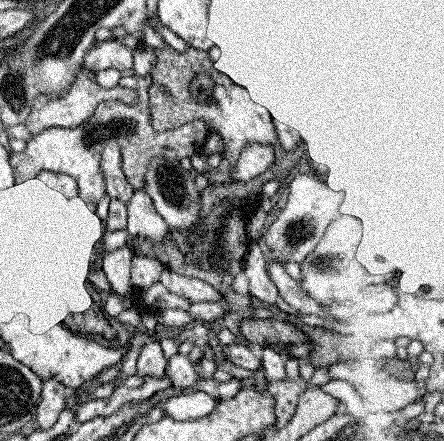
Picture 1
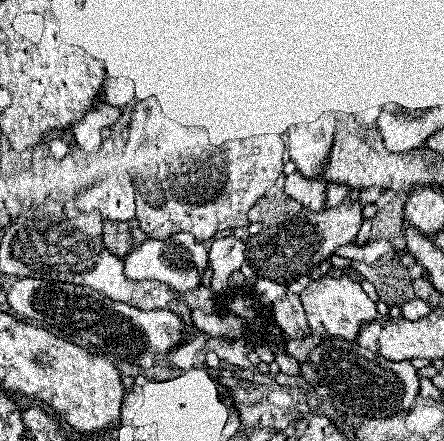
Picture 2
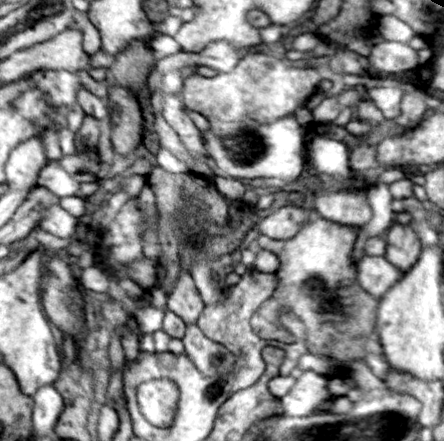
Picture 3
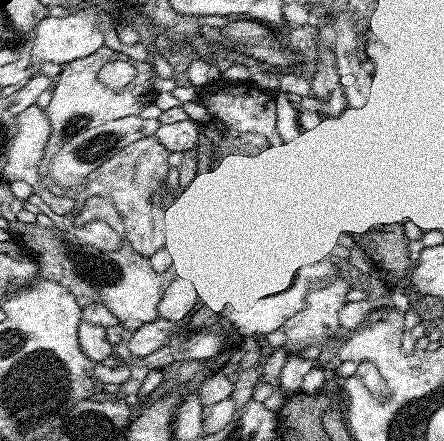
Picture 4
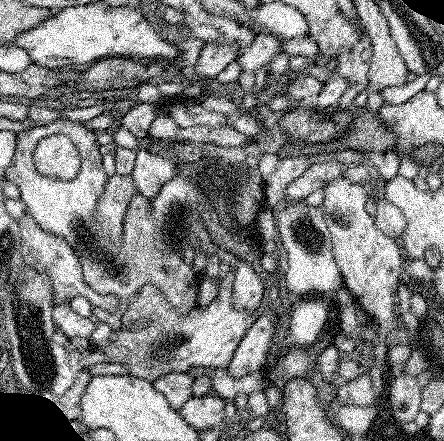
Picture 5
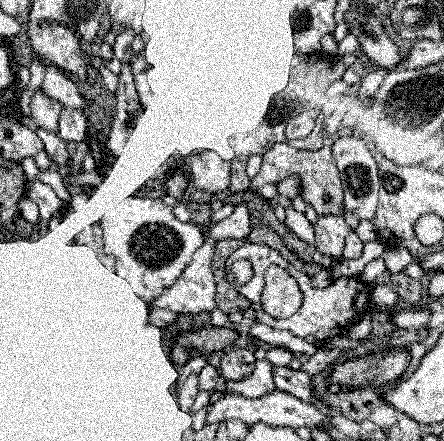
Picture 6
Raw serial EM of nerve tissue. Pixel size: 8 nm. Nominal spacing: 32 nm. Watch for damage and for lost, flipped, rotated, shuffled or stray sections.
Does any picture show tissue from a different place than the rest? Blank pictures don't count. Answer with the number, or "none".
2

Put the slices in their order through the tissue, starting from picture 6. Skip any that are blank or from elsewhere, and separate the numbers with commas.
6, 4, 3, 5, 1

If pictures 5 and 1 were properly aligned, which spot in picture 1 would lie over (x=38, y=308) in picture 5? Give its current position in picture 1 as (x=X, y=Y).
(x=66, y=53)

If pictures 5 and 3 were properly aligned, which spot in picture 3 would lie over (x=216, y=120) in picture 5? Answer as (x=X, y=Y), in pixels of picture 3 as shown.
(x=130, y=214)

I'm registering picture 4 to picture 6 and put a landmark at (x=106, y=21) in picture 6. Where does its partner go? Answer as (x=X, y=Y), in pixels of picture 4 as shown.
(x=100, y=397)

